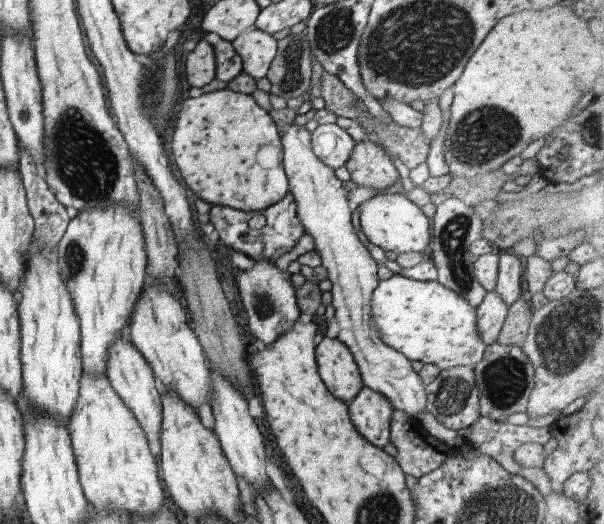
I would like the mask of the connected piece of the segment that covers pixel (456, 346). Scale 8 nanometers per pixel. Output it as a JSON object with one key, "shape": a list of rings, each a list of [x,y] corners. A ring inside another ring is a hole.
{"shape":[[[393,275],[380,281],[371,295],[371,318],[377,327],[378,336],[385,344],[404,354],[410,361],[433,364],[441,370],[460,365],[474,368],[480,362],[486,348],[478,336],[476,310],[465,298],[445,288],[438,281],[417,281],[403,275]]]}

